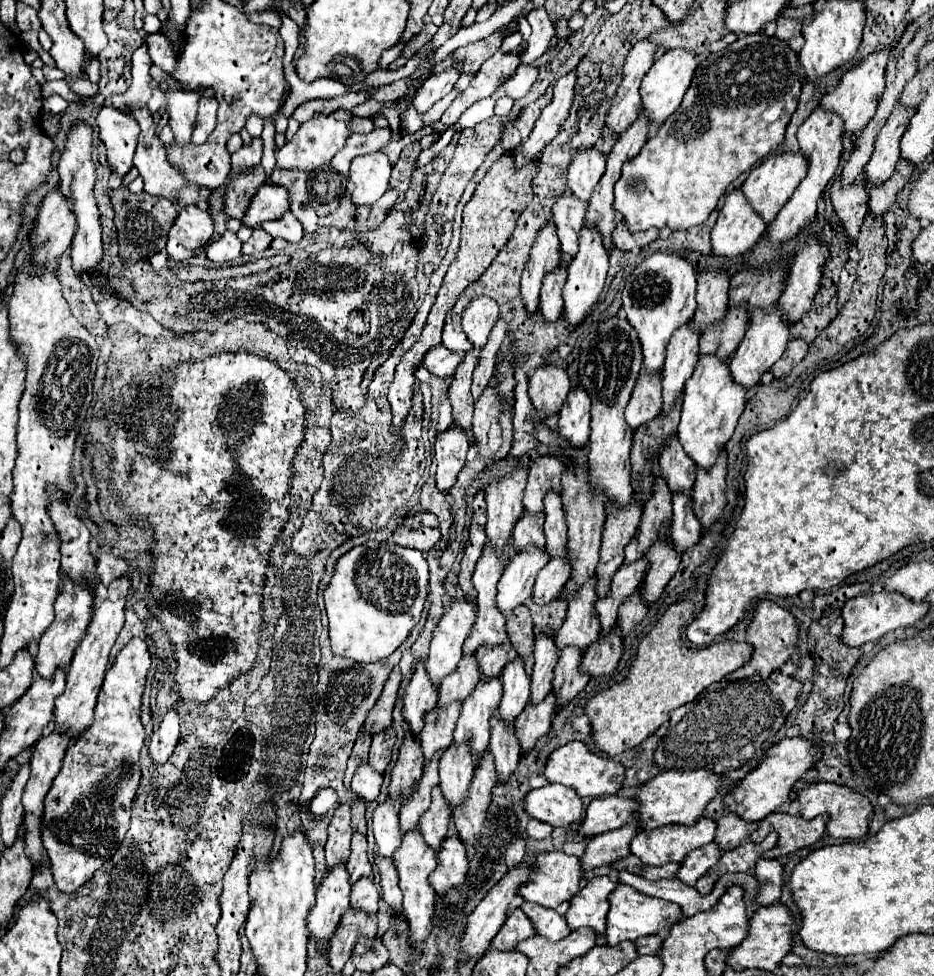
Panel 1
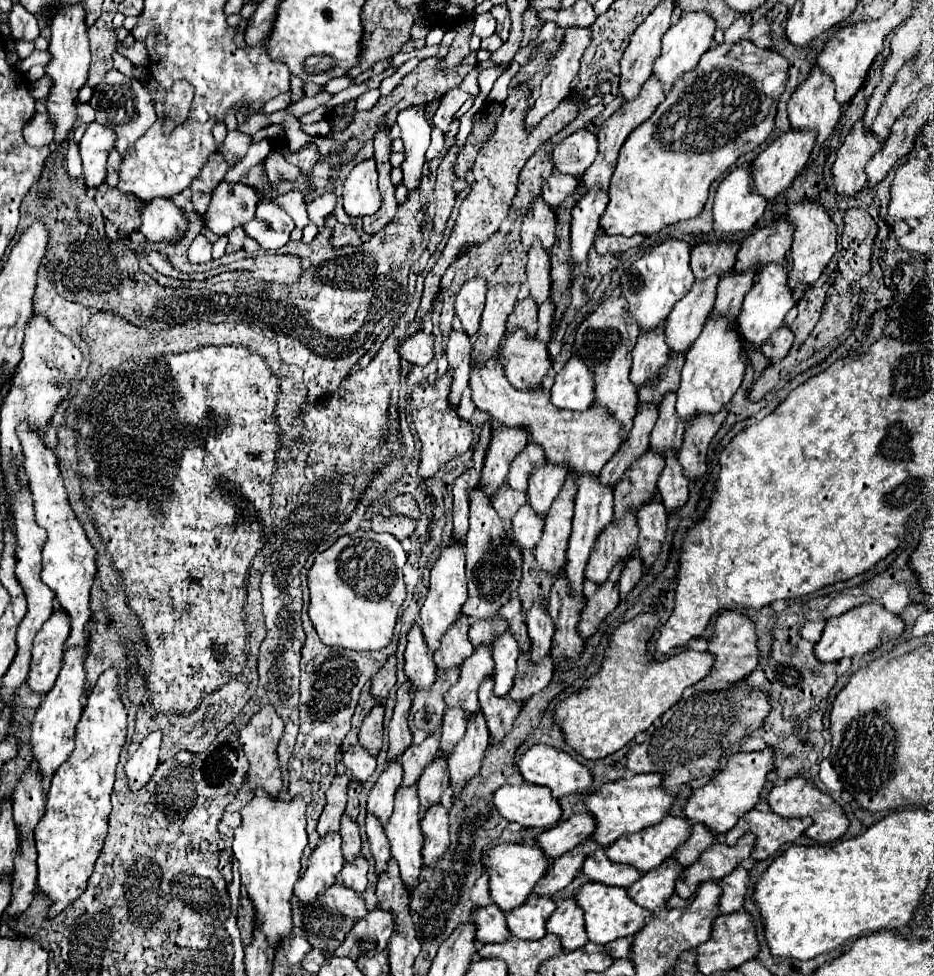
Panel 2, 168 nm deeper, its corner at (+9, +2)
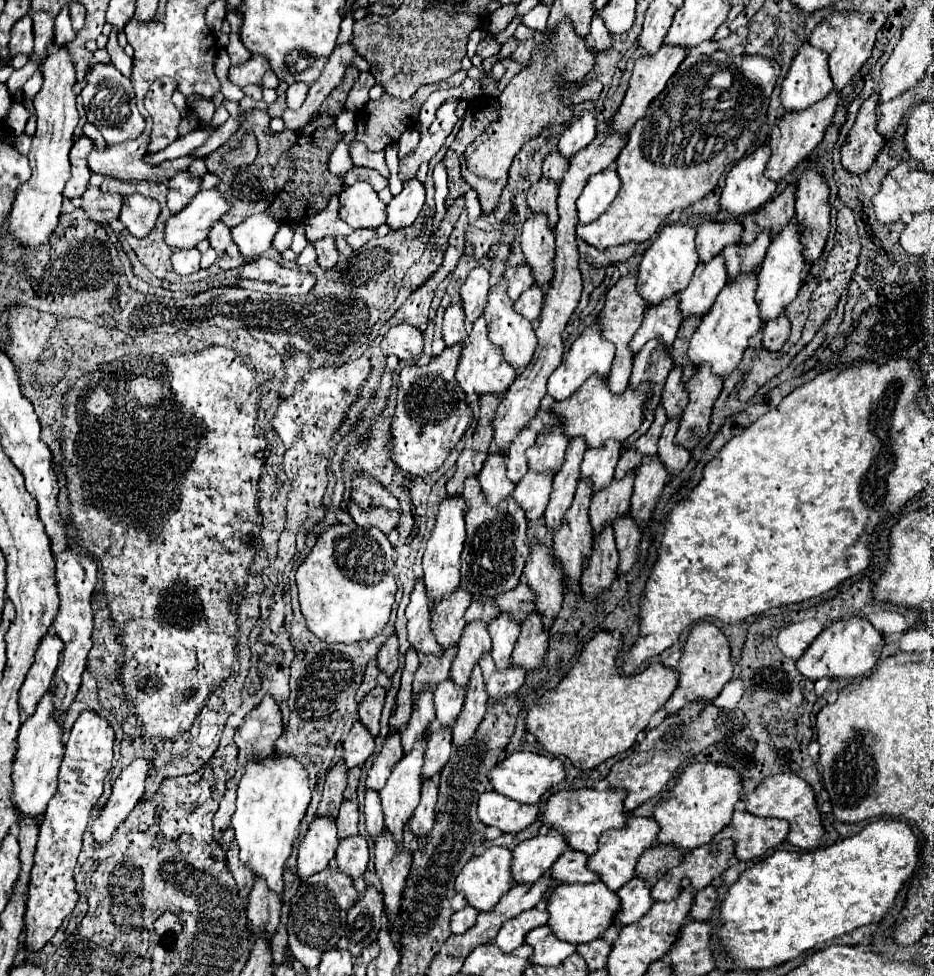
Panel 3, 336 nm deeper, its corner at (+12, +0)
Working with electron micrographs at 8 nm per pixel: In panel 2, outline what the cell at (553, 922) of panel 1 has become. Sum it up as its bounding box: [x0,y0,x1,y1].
[507,897,555,939]

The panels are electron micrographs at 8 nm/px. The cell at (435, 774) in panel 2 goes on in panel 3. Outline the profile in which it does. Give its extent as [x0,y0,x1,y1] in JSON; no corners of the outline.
[422,729,452,781]

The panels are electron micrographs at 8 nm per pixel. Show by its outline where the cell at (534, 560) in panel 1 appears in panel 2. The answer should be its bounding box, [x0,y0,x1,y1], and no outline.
[513,503,543,551]

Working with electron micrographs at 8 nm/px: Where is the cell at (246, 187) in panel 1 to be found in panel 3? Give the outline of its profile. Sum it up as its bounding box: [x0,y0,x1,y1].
[168,171,202,213]

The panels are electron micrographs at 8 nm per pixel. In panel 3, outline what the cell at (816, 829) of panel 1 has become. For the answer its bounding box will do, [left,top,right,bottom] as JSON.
[712,811,790,861]

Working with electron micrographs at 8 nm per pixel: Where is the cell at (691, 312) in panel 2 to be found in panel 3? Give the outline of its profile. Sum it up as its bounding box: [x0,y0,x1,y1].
[680,255,728,317]

